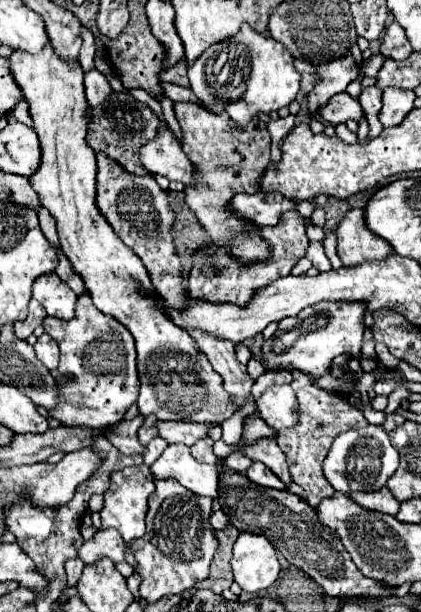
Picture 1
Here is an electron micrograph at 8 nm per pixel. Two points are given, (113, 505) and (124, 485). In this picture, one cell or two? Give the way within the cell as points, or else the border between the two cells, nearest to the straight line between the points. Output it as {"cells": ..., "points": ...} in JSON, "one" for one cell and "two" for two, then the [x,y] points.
{"cells":"one","points":[[117,494]]}

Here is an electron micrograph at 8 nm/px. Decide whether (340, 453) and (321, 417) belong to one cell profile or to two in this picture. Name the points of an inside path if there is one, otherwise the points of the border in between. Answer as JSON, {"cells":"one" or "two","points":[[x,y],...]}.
{"cells":"two","points":[[336,493],[334,487],[328,483],[323,472],[323,464],[330,452],[332,443],[340,433],[352,429],[361,429],[369,424]]}

